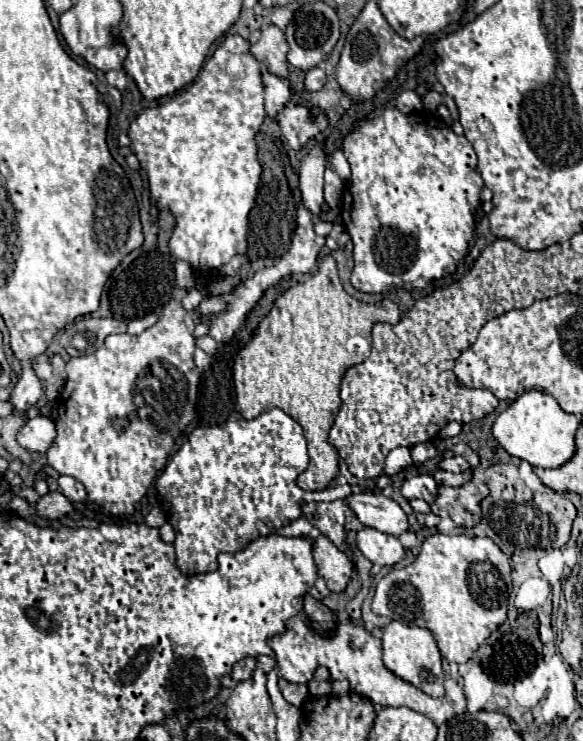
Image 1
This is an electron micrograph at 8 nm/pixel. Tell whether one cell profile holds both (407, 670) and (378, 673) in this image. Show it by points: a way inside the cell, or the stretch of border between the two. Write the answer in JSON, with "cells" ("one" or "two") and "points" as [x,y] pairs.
{"cells":"two","points":[[381,639],[383,661],[386,668],[402,678],[402,680],[410,682],[412,686],[416,686],[422,692],[436,698]]}

